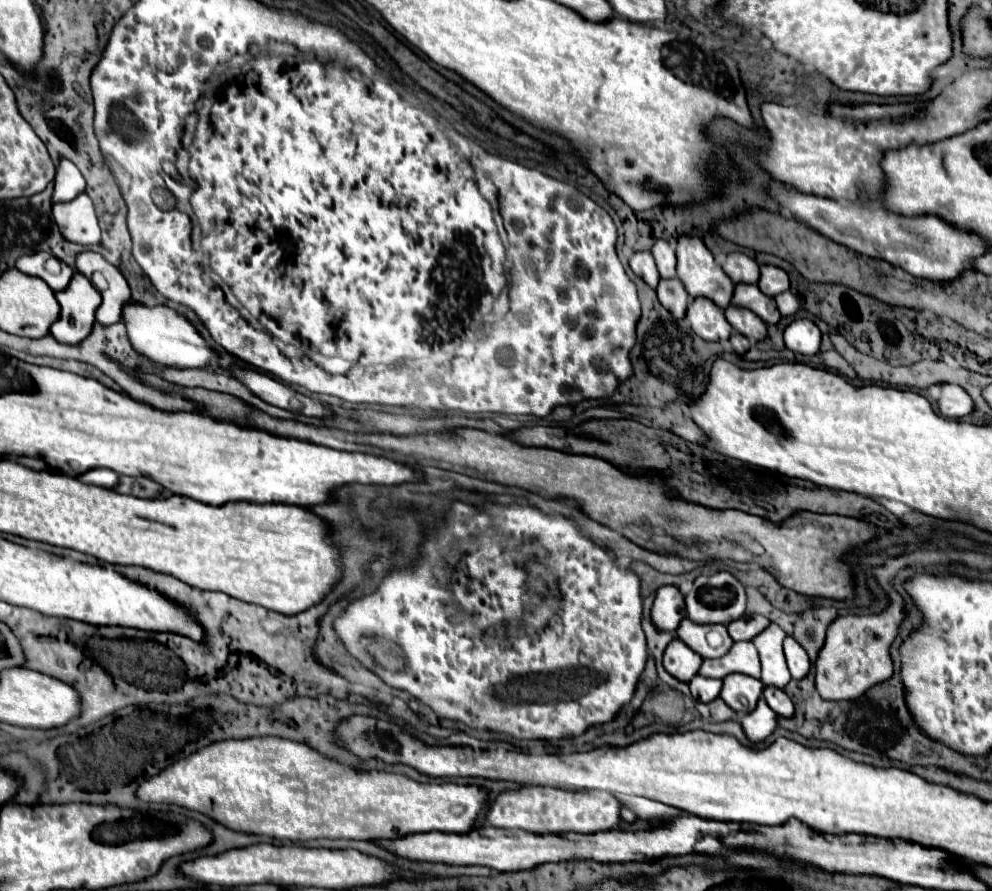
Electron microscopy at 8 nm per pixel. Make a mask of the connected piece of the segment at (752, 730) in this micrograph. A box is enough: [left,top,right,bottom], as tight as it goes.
[739,700,777,744]

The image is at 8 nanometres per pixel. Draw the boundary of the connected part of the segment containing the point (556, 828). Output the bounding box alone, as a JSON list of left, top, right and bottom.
[487,786,619,834]

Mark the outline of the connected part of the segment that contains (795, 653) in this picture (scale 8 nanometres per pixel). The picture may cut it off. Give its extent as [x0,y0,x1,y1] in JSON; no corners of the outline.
[783,636,811,680]

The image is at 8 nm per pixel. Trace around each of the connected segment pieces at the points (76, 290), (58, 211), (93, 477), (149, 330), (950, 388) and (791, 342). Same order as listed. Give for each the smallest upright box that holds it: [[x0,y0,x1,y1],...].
[[49,272,101,344],[53,192,101,244],[79,468,119,488],[123,302,217,368],[937,384,973,418],[785,318,821,354]]

